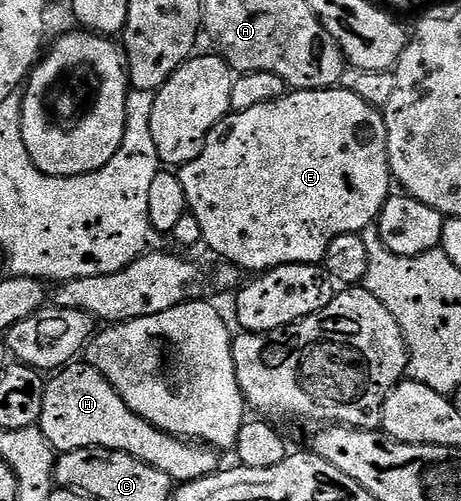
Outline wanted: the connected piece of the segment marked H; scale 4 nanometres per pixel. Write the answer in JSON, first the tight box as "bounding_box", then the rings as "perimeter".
{"bounding_box":[40,364,221,483],"perimeter":[[[69,364],[44,387],[40,431],[57,452],[101,446],[118,452],[126,452],[158,472],[166,472],[173,483],[197,482],[221,469],[221,451],[199,440],[177,438],[154,424],[142,420],[118,396],[118,392],[91,364]]]}

